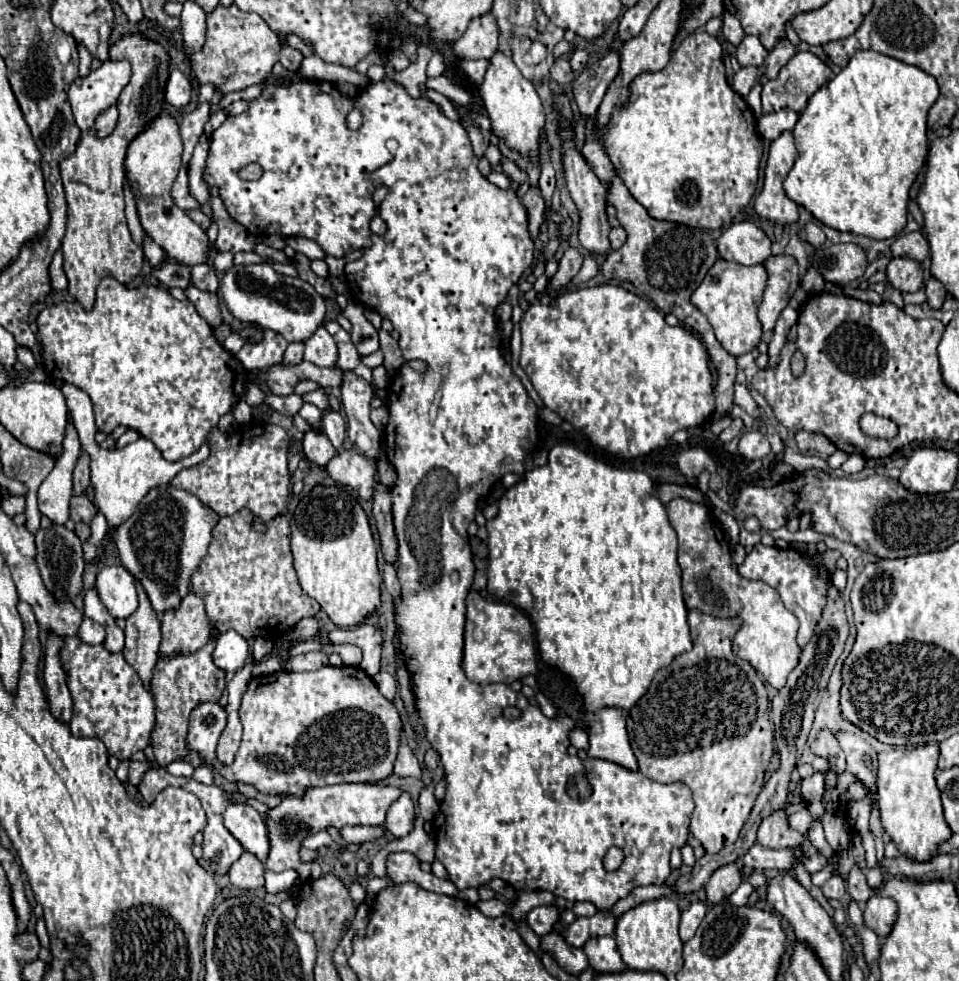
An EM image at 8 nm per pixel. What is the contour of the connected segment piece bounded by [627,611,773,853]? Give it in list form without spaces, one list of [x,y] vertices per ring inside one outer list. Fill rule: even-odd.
[[[689,611],[689,627],[691,627],[691,639],[693,639],[693,649],[685,655],[679,655],[673,659],[673,663],[665,669],[661,669],[655,677],[653,677],[653,683],[649,687],[649,691],[637,701],[637,705],[627,713],[627,731],[629,731],[629,739],[631,739],[631,747],[633,747],[633,753],[637,757],[637,763],[639,763],[639,771],[649,777],[649,779],[655,779],[659,783],[673,783],[673,781],[683,781],[691,787],[693,791],[693,799],[695,799],[695,811],[691,815],[691,835],[697,837],[705,851],[707,853],[717,853],[721,847],[725,845],[731,845],[735,843],[735,839],[739,837],[739,831],[743,829],[745,821],[749,819],[751,815],[751,809],[753,809],[753,803],[763,787],[763,775],[765,775],[765,769],[771,761],[771,755],[773,755],[773,725],[769,723],[769,701],[767,701],[767,689],[763,685],[763,681],[759,679],[757,671],[743,659],[739,659],[737,655],[733,655],[731,651],[731,641],[737,633],[737,629],[741,627],[741,621],[737,617],[731,617],[731,619],[715,619],[715,617],[709,617],[709,615],[703,615],[699,611]]]

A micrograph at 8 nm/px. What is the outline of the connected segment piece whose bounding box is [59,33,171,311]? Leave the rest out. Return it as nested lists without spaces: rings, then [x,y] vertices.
[[[141,33],[123,35],[109,47],[109,59],[129,61],[133,75],[119,95],[119,119],[111,135],[97,137],[95,129],[81,135],[75,151],[59,163],[67,199],[67,231],[63,237],[63,271],[69,279],[69,293],[89,311],[95,303],[95,289],[103,277],[111,275],[119,283],[131,283],[141,271],[143,249],[131,239],[123,203],[123,159],[129,143],[143,133],[149,123],[165,111],[165,85],[171,57],[167,47]]]

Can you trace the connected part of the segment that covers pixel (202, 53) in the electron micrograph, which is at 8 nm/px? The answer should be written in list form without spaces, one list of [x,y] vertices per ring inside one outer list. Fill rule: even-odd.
[[[219,3],[211,13],[207,13],[207,39],[197,53],[191,53],[189,61],[201,85],[211,83],[215,91],[225,97],[227,93],[263,83],[279,61],[281,45],[281,37],[257,13],[243,13],[235,3],[229,7]]]

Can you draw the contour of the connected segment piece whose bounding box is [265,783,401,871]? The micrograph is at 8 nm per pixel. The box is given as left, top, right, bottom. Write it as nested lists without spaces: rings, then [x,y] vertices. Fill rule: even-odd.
[[[345,783],[345,785],[325,785],[309,787],[303,797],[283,795],[277,807],[267,809],[265,825],[269,837],[269,855],[265,867],[271,871],[299,869],[299,849],[301,841],[309,835],[325,831],[327,827],[345,827],[345,825],[383,825],[389,805],[401,795],[399,787],[389,785],[365,785],[365,783]]]

